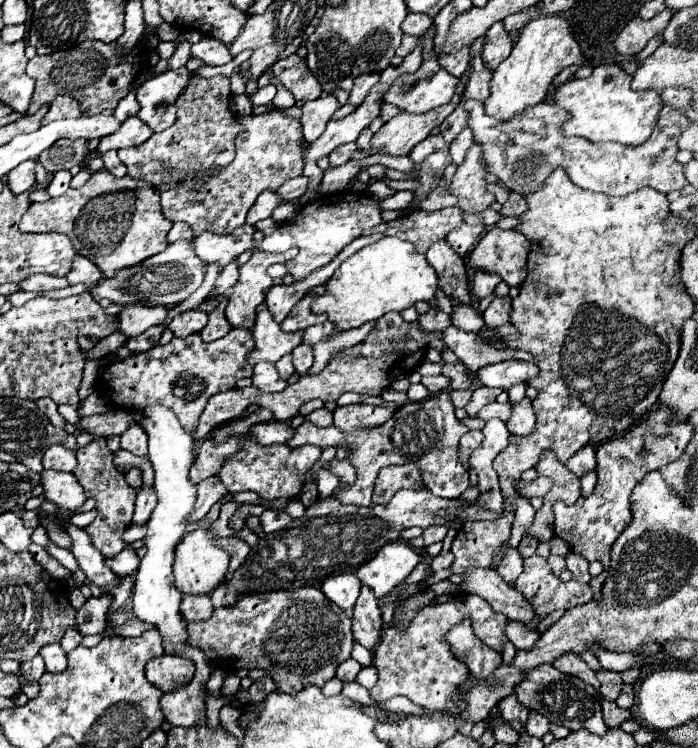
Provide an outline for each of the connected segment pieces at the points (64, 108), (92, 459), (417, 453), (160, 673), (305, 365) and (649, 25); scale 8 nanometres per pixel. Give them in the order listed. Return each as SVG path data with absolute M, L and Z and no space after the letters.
M57 95L53 103L49 105L47 115L43 117L43 123L51 123L57 119L65 119L65 117L81 117L79 103L73 101L69 95Z
M95 437L89 445L79 447L77 449L77 461L79 461L79 465L73 471L73 475L77 477L79 483L83 483L85 495L97 499L97 509L99 509L99 515L87 527L87 533L89 533L93 545L103 553L103 557L117 555L125 547L121 535L123 535L123 531L131 523L137 491L133 487L129 487L127 481L125 481L125 477L123 477L123 473L119 473L115 469L115 465L113 465L113 453L105 445L103 437Z
M441 391L431 399L419 403L409 401L401 405L401 409L397 409L395 415L381 427L367 431L359 429L349 435L345 435L335 425L317 427L311 421L305 421L295 429L295 435L289 441L289 445L301 447L311 443L321 449L329 445L335 447L343 445L349 451L349 461L357 469L357 481L353 485L343 485L333 493L341 503L347 505L371 505L371 493L373 493L373 483L377 479L377 471L387 465L401 465L407 459L417 459L417 465L423 471L423 481L431 493L445 499L457 499L469 487L469 473L461 465L457 455L457 445L459 439L465 435L465 431L469 429L455 417L455 407L451 403L449 393Z
M163 655L151 659L145 667L147 681L157 685L163 693L171 693L185 687L193 679L193 675L195 675L193 661L177 655Z
M301 343L299 347L293 349L291 355L293 355L295 373L297 373L297 375L305 375L305 373L311 369L311 365L313 365L313 349L311 349L311 345Z
M665 9L665 11L661 11L659 15L655 15L649 21L643 21L641 17L631 19L627 23L627 27L615 39L615 51L619 55L625 55L625 57L637 55L639 51L643 51L643 47L647 45L649 39L653 39L655 35L665 31L671 15L673 15L673 11Z

